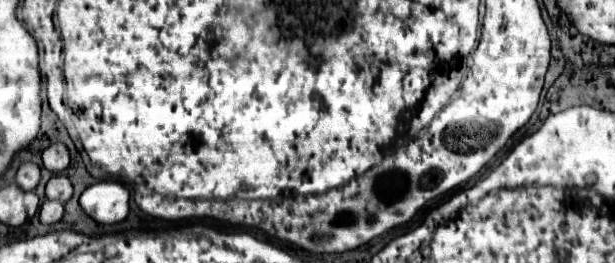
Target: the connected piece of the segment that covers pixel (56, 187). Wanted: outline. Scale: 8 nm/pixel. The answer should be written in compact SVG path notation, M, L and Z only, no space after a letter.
M53 176L47 182L47 198L67 202L67 200L71 200L71 196L73 196L73 186L67 176Z

